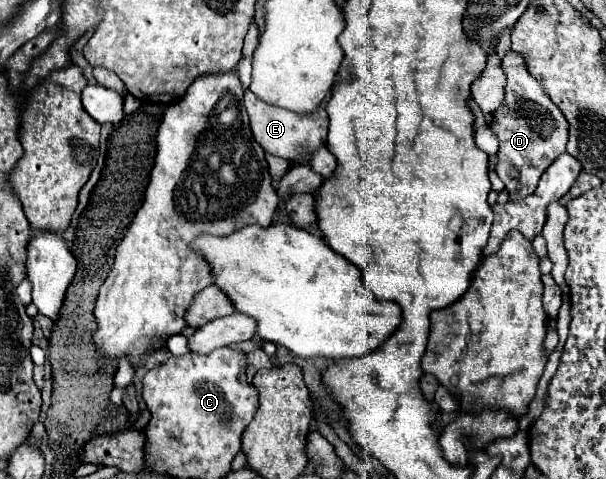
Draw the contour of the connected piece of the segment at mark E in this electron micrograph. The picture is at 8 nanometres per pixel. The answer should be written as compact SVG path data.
M251 91L245 93L245 109L249 113L251 119L251 133L253 139L269 153L275 157L283 157L287 161L297 161L297 163L305 163L305 159L301 159L301 151L315 151L317 147L325 145L327 139L327 113L325 113L325 105L321 105L315 113L311 115L297 115L293 111L269 105L261 99L257 99Z

